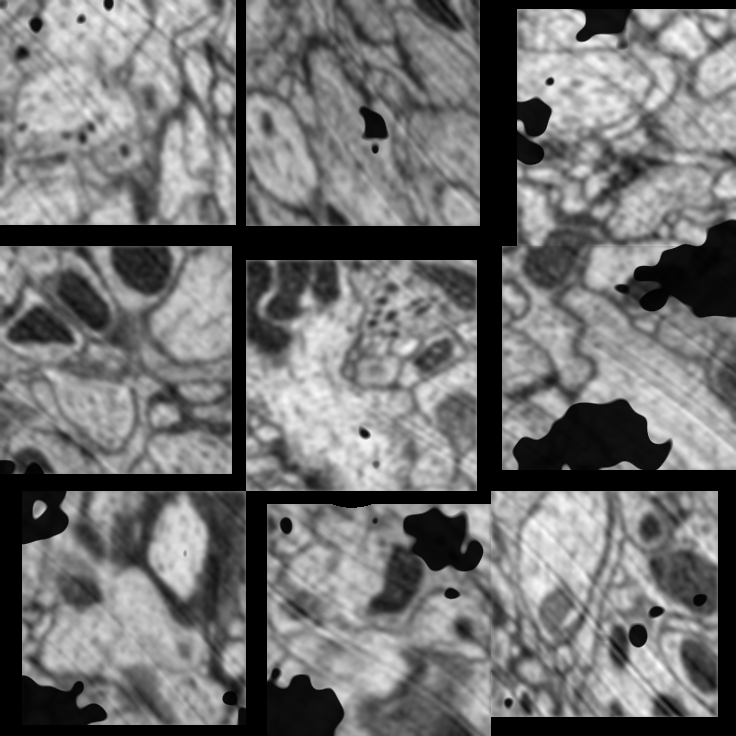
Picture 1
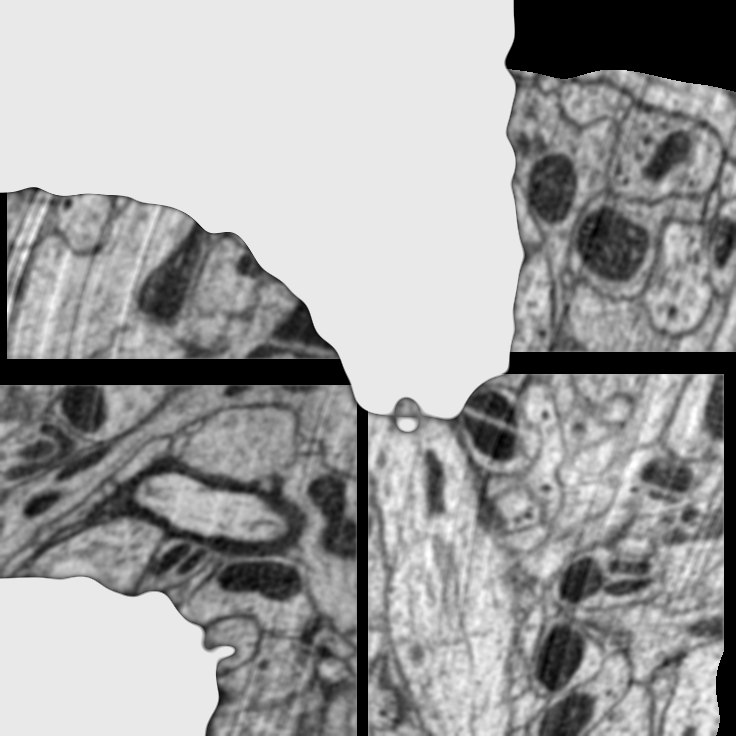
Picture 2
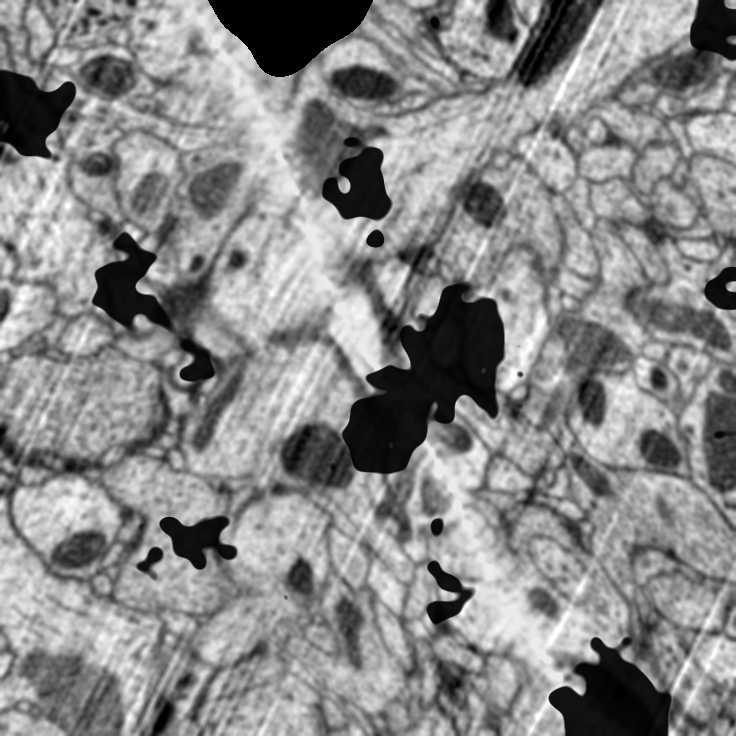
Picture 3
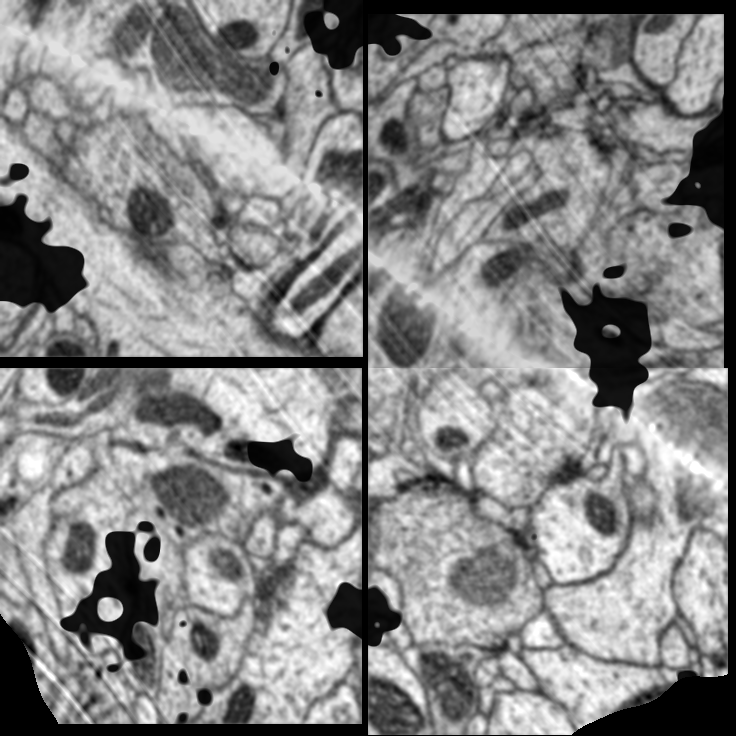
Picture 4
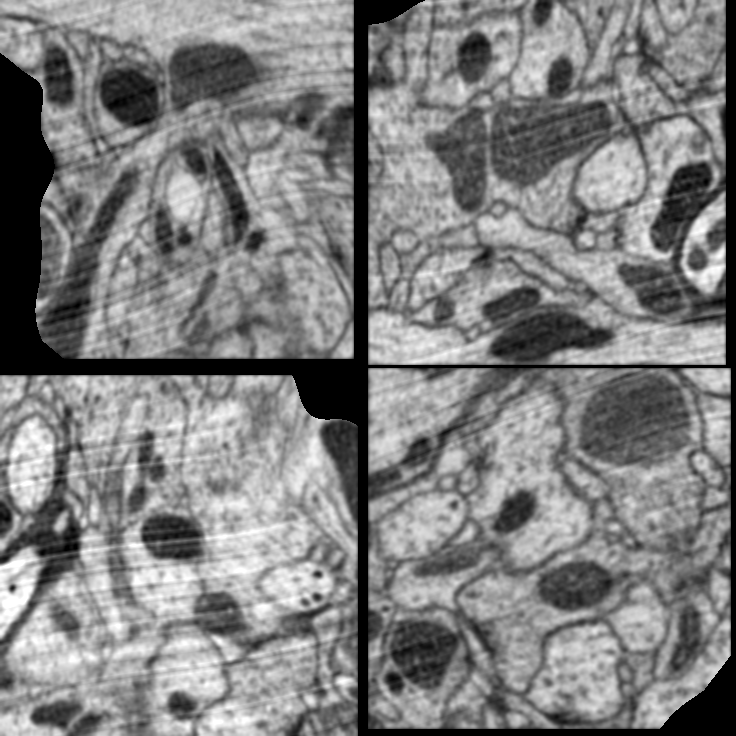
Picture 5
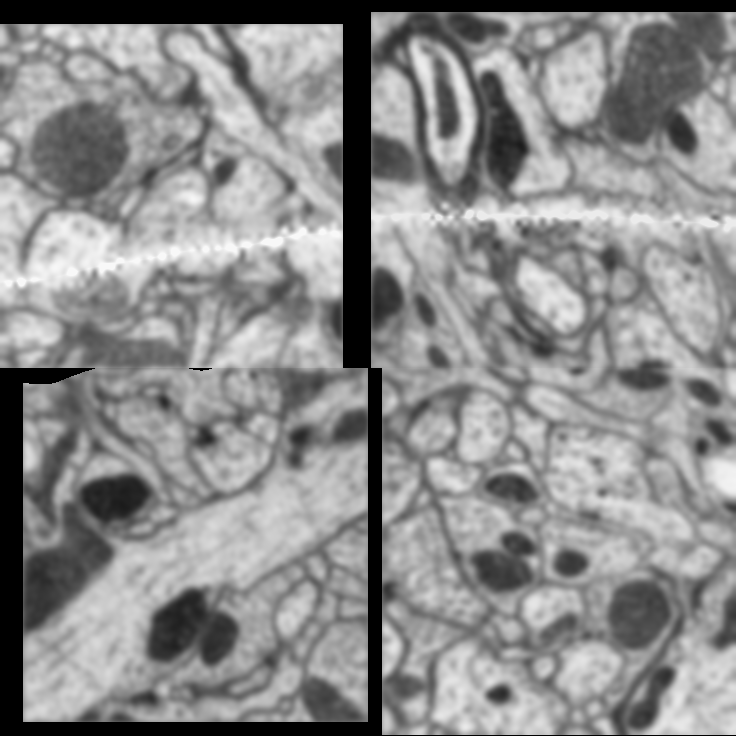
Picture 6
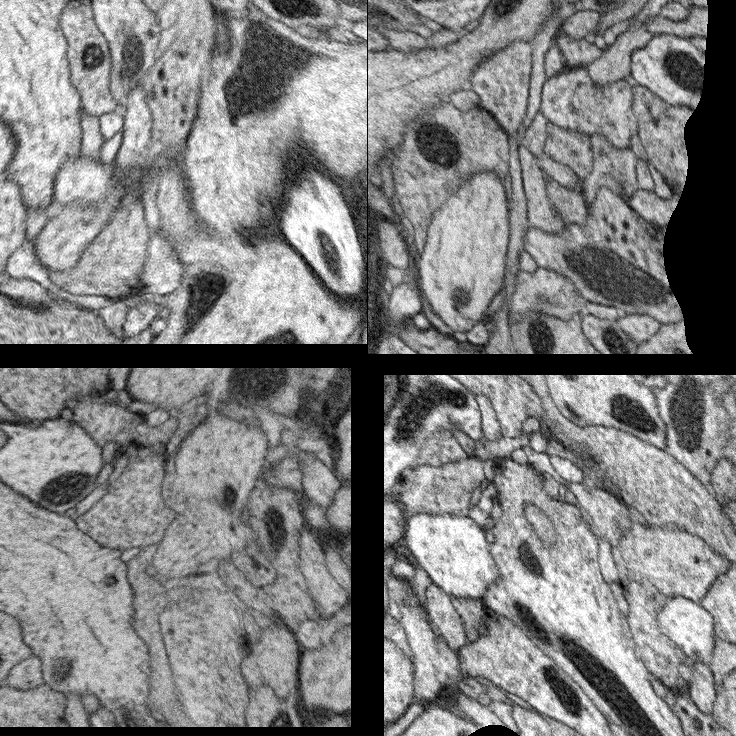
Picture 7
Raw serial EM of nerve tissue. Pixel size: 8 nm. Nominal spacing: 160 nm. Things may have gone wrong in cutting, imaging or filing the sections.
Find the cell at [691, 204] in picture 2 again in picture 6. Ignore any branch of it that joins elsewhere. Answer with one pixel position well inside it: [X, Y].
[501, 555]

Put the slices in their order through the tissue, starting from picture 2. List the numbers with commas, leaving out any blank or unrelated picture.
2, 5, 6, 4, 3, 7, 1

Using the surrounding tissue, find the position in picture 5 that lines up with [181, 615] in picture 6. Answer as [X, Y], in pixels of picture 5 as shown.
[524, 353]

